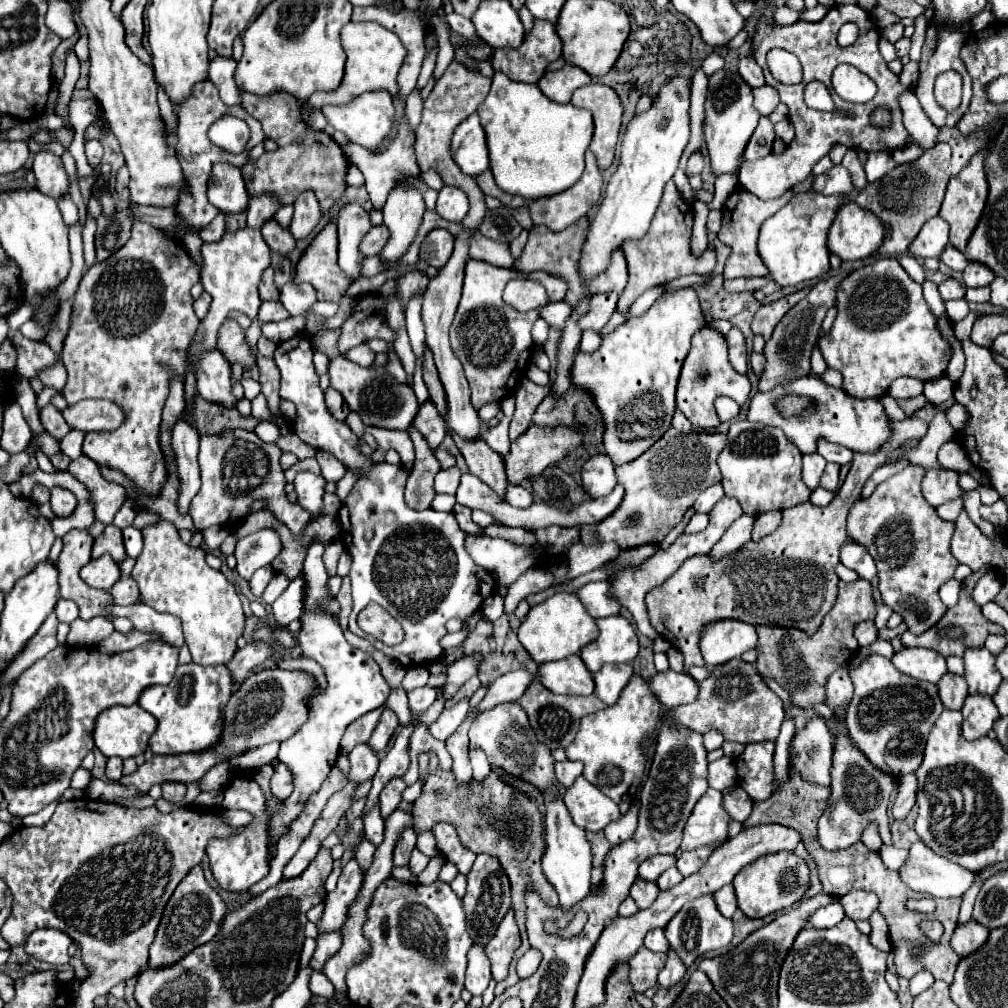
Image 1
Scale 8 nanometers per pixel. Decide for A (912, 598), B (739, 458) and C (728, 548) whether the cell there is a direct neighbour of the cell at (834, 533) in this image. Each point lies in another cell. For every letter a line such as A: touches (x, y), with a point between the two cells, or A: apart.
A: touches (846, 518)
B: touches (795, 505)
C: touches (728, 555)

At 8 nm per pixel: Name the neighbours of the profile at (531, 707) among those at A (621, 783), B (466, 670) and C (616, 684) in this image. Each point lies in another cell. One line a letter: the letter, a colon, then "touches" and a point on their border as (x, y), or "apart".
A: touches (579, 723)
B: apart
C: touches (600, 699)

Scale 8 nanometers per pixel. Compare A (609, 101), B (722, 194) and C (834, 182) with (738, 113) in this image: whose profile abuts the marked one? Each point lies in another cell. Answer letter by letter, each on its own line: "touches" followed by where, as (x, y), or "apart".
A: apart
B: touches (726, 174)
C: apart

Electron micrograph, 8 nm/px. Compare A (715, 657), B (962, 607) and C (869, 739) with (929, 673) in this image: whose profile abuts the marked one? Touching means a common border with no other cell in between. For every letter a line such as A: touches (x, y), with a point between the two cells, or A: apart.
A: apart
B: touches (927, 648)
C: touches (908, 674)

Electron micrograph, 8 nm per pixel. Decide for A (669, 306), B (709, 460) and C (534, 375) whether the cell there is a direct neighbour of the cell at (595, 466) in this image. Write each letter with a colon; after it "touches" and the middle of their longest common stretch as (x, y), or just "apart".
A: touches (610, 459)
B: touches (615, 475)
C: apart

